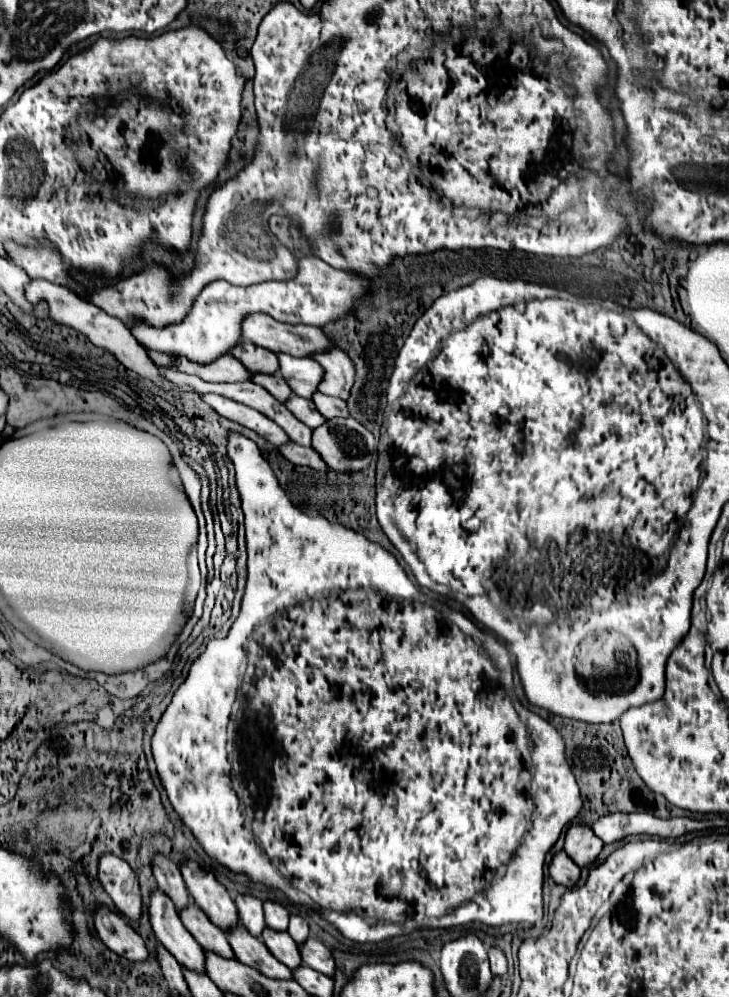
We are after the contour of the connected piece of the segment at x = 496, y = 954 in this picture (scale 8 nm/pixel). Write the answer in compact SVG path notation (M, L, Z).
M489 947L489 963L493 975L505 975L507 973L507 961L499 947Z

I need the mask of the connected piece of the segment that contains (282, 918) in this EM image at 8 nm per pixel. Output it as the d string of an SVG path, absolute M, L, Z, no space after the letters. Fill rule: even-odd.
M265 901L263 903L263 911L265 911L265 923L275 929L275 931L287 931L289 925L289 911L277 903L277 901Z

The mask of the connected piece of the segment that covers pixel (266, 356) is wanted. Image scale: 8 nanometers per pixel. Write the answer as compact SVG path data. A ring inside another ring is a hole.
M239 341L229 353L233 353L235 359L245 363L245 367L249 367L249 371L253 371L253 373L273 375L279 369L275 353L271 353L263 347L257 347L253 343L247 343L247 341Z

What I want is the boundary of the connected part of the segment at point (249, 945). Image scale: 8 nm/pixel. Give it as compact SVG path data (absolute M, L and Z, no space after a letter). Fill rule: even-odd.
M237 923L237 927L233 927L233 931L229 931L227 937L229 937L229 945L233 947L235 957L241 963L245 963L273 979L293 979L289 967L285 967L281 961L273 959L273 955L269 955L269 949L265 947L265 943L261 943L259 937L249 935L241 923Z

